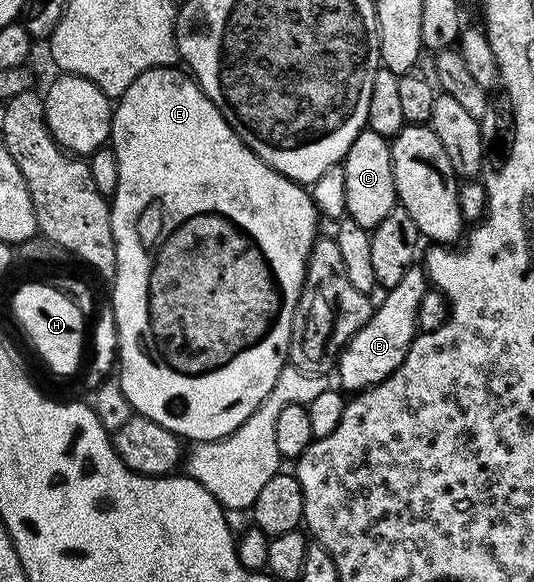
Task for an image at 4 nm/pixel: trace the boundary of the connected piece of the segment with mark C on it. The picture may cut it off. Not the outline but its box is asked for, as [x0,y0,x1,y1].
[344,129,398,230]

